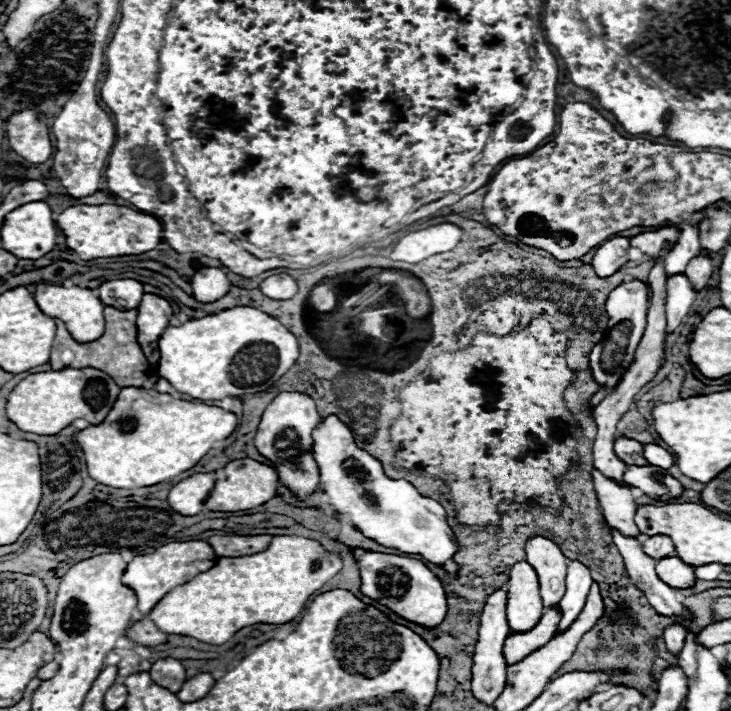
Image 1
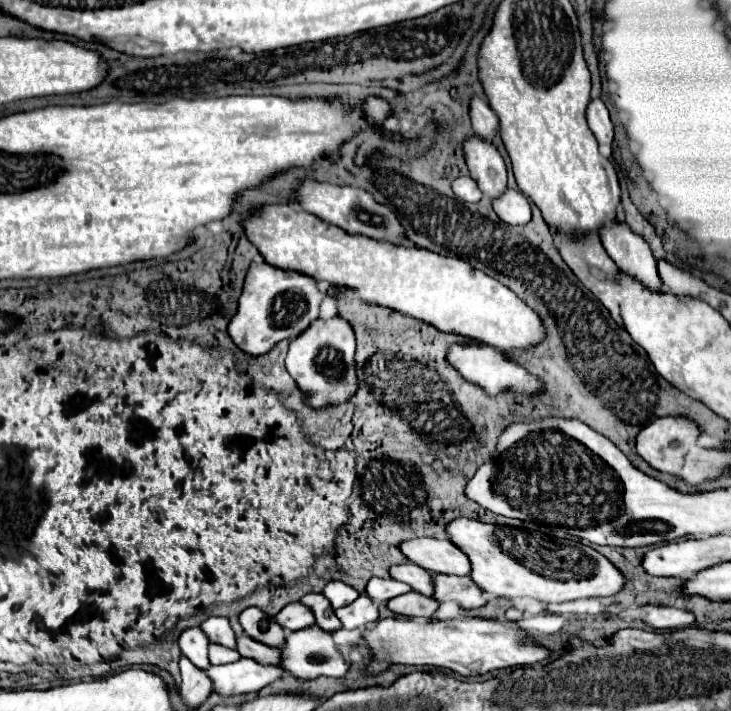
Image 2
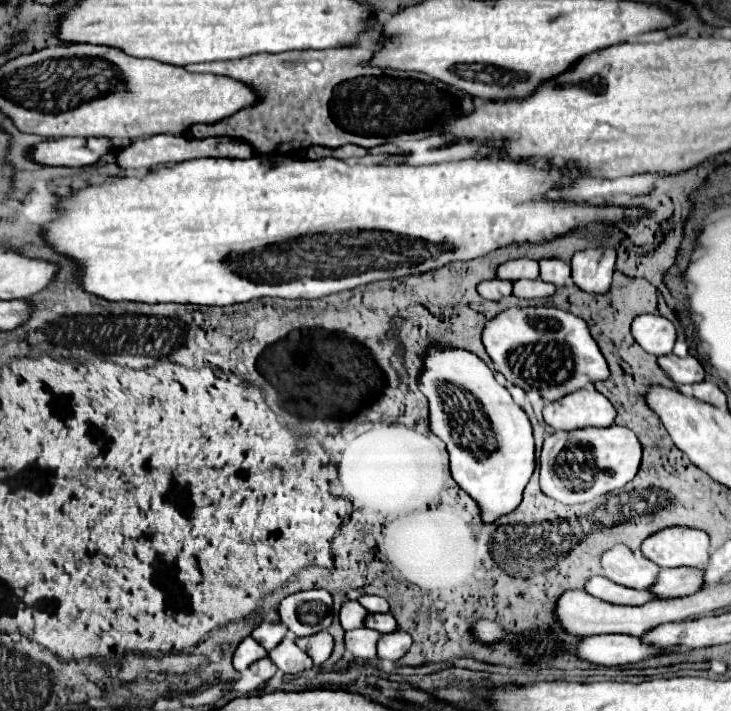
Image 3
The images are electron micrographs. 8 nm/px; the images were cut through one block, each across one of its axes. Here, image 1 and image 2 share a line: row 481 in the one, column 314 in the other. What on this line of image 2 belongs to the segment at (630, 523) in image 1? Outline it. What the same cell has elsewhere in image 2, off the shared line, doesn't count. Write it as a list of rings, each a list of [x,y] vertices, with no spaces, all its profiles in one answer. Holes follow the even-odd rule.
[[[306,594],[302,600],[302,604],[306,604],[308,608],[312,608],[314,616],[316,616],[316,624],[324,630],[340,630],[342,624],[338,620],[338,616],[334,614],[334,610],[330,608],[328,600],[324,594]]]

